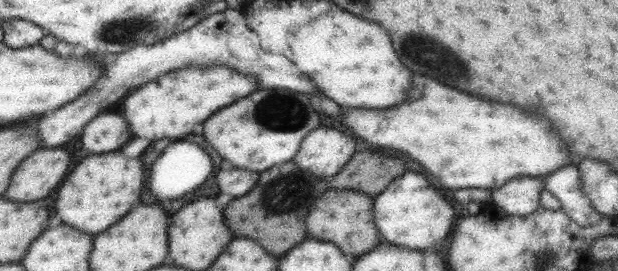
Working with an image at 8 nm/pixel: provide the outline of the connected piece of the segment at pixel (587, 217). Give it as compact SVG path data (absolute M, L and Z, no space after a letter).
M577 163L565 165L549 174L545 179L545 188L553 193L561 204L561 211L581 226L597 224L602 218L591 206L587 194L583 192L583 183Z

